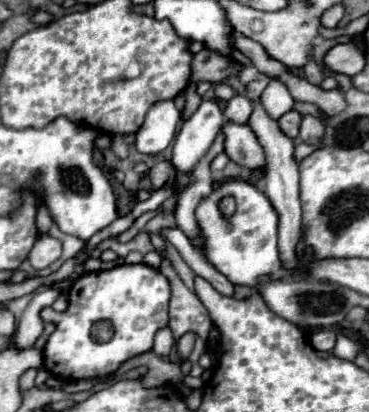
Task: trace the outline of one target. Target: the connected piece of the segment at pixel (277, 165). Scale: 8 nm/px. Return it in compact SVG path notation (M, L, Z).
M260 102L254 104L252 116L248 120L248 126L258 138L258 144L262 144L266 152L266 168L264 168L264 192L270 198L274 210L278 212L278 250L280 260L286 270L298 268L298 242L302 234L302 208L300 208L300 176L298 176L298 162L294 158L294 142L282 134L278 128L278 122L266 114Z

